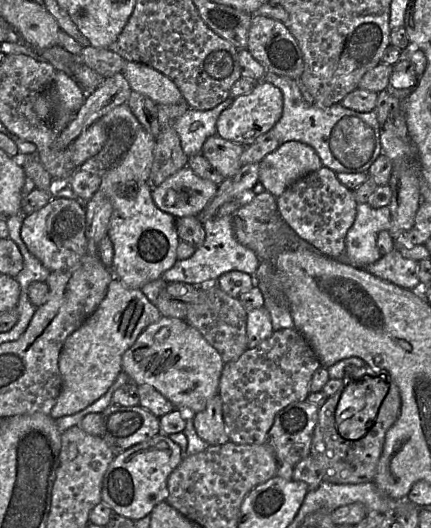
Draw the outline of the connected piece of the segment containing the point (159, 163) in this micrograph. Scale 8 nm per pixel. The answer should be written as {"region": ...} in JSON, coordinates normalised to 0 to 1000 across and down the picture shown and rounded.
{"region":[[[429,193],[364,203],[371,250],[360,261],[355,307],[343,339],[353,354],[371,350],[434,313],[439,297],[420,280],[404,235],[436,206],[441,205]]]}

